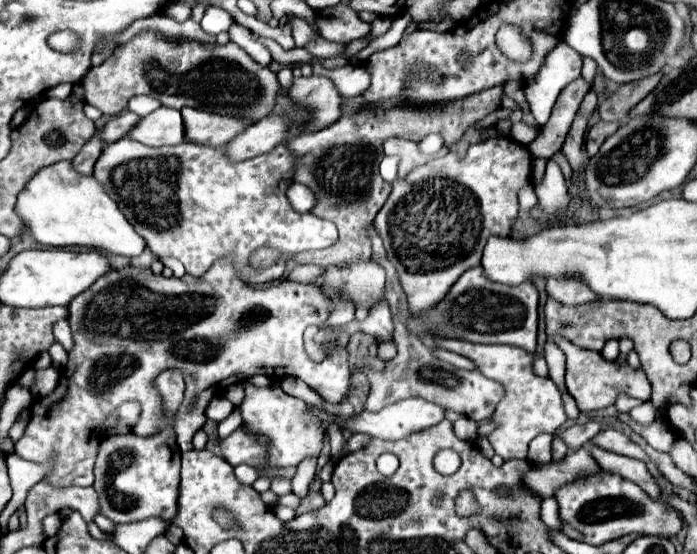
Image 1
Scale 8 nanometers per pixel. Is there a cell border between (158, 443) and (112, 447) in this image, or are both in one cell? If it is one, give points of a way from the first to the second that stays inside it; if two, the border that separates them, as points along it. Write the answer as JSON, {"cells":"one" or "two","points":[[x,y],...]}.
{"cells":"one","points":[[135,440]]}

